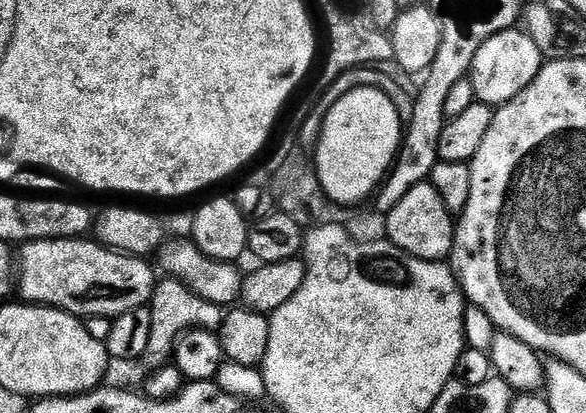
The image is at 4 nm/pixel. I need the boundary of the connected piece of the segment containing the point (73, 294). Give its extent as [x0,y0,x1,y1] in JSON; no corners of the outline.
[17,238,157,320]

